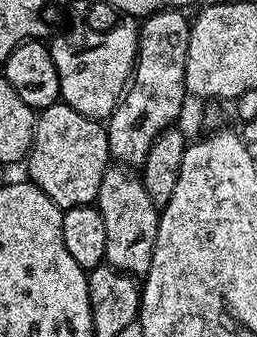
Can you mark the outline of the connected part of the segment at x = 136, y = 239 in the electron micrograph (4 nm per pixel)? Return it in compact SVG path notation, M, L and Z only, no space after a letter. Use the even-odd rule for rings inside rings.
M112 164L102 176L98 209L106 224L104 262L121 275L144 276L147 275L152 263L152 249L156 243L160 218L157 207L151 202L141 179L128 170L131 169L120 164Z

